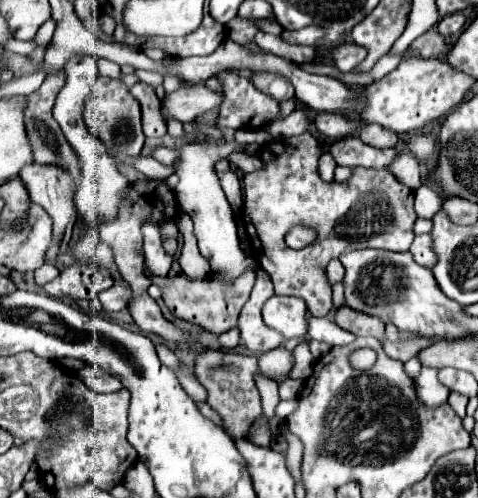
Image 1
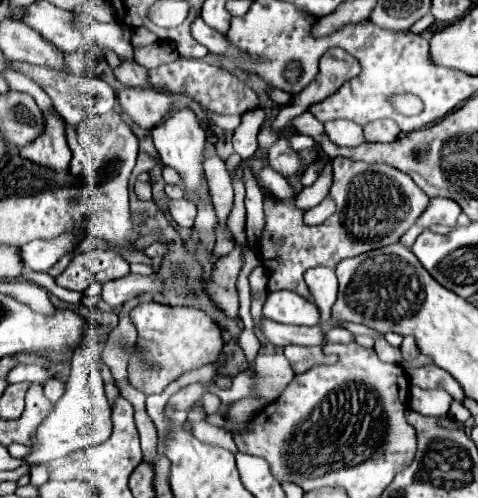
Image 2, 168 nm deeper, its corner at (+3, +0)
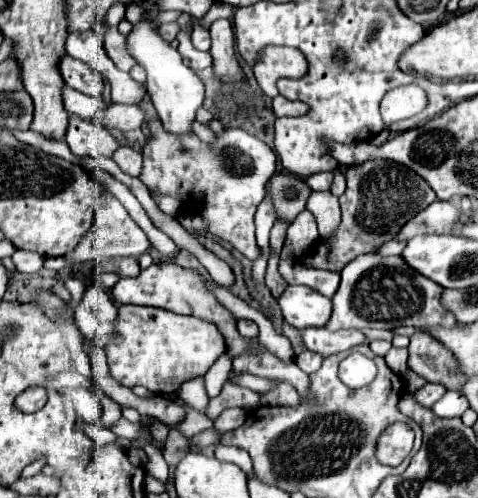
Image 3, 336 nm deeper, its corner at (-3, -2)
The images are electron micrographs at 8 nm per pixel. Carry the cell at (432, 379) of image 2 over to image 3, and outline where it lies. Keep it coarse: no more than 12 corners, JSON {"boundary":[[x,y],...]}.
{"boundary":[[426,384],[412,394],[418,404],[432,408],[446,388],[442,384]]}

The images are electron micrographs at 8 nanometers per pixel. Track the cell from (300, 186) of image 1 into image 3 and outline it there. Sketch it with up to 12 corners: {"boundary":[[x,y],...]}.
{"boundary":[[390,160],[346,170],[342,224],[304,266],[342,270],[436,200]]}

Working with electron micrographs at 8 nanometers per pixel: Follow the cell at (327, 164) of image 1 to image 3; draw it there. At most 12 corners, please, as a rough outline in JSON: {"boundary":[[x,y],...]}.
{"boundary":[[318,172],[306,182],[314,190],[330,190],[334,172]]}

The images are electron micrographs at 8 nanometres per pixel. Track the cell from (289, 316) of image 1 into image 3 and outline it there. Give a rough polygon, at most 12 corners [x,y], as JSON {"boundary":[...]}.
{"boundary":[[286,286],[278,306],[300,330],[324,326],[332,300],[308,286]]}

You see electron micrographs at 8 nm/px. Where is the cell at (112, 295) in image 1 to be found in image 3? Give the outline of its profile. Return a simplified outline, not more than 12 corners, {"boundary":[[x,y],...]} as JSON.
{"boundary":[[152,264],[112,288],[116,304],[214,322],[236,358],[258,344],[236,328],[202,274]]}

